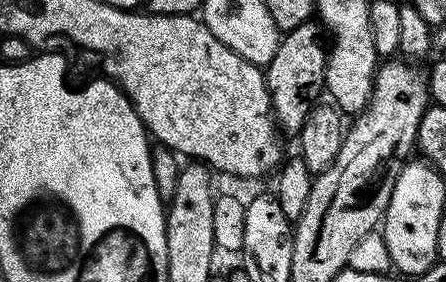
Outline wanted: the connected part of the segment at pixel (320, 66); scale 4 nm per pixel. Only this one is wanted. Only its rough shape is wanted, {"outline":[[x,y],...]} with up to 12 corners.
{"outline":[[320,23],[286,31],[265,67],[271,109],[298,135],[324,93]]}

